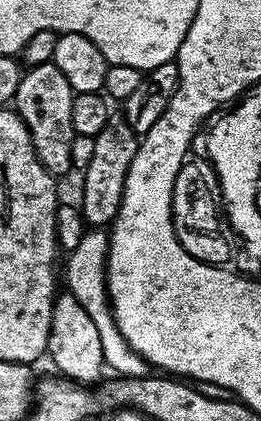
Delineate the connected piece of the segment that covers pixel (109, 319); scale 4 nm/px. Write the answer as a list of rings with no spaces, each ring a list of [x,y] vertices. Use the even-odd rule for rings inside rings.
[[[85,230],[77,240],[77,245],[69,252],[69,261],[63,268],[63,284],[69,293],[91,314],[91,322],[95,322],[96,328],[99,329],[99,338],[103,342],[103,358],[106,365],[111,369],[114,368],[118,377],[127,376],[148,376],[151,372],[151,366],[142,358],[138,352],[131,350],[131,346],[119,334],[117,324],[113,321],[113,313],[109,307],[109,292],[105,288],[105,263],[109,253],[109,238],[101,230]]]

